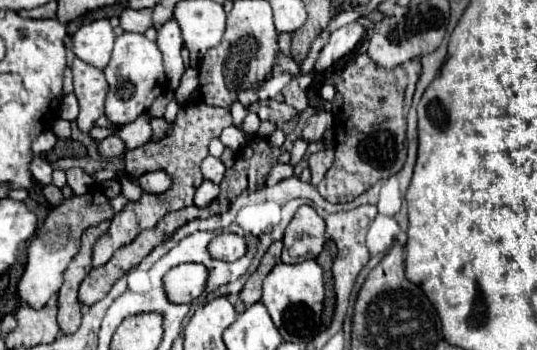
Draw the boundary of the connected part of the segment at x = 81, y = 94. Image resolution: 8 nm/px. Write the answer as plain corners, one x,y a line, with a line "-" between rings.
79,58
73,60
75,96
79,100
77,126
81,132
89,132
93,122
103,114
103,102
107,96
107,80
103,72

